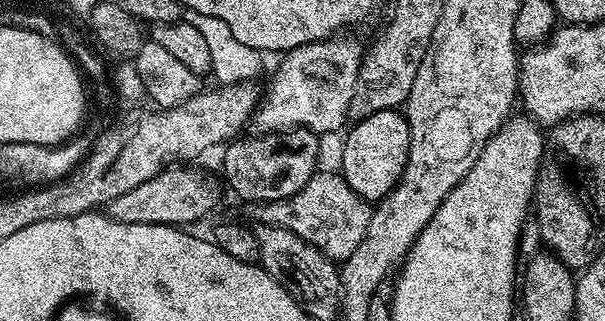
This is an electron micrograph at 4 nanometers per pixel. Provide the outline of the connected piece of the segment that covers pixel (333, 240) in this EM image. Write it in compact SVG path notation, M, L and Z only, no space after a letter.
M317 173L312 175L310 181L306 181L306 185L302 185L302 189L298 189L298 193L294 193L289 199L262 203L253 206L251 210L253 217L257 219L257 224L290 229L290 233L294 233L311 247L316 247L326 258L343 261L350 257L350 253L354 253L354 249L358 249L358 245L362 245L362 237L366 237L366 225L370 225L372 208L373 204L369 200L362 198L361 195L350 189L343 174L323 175L323 173Z

